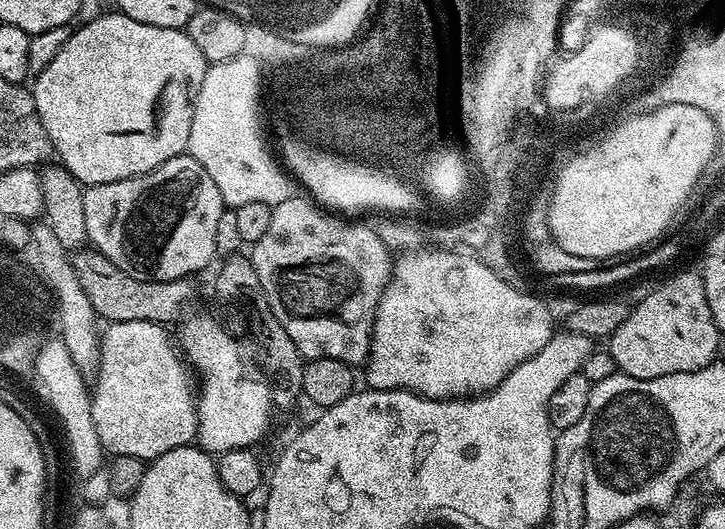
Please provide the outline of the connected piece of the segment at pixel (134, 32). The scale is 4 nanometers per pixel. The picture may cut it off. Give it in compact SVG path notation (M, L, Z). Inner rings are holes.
M123 14L103 16L97 20L81 23L79 26L81 28L77 27L73 31L70 42L66 42L66 46L62 46L62 50L58 50L54 62L50 62L50 66L46 66L46 70L38 73L35 77L36 85L31 85L30 88L42 126L46 130L46 134L52 139L55 155L57 157L60 155L58 157L59 163L64 165L81 185L91 186L118 182L131 176L141 176L144 172L162 166L170 158L181 155L188 146L190 122L192 121L192 101L196 92L202 86L206 67L204 55L200 53L198 46L194 46L194 42L188 37L187 31L178 28L159 28L142 22L134 22L134 18Z

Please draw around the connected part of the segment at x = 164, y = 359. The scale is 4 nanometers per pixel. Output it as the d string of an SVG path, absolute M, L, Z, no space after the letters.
M112 322L107 327L99 341L100 367L94 377L96 389L94 386L90 392L94 426L105 453L151 462L175 448L189 447L196 440L198 396L194 388L192 392L189 365L182 359L173 337L172 340L168 337L169 329L154 322Z

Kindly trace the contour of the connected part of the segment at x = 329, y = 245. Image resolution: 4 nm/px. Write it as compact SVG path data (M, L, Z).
M297 194L273 207L266 234L262 234L262 238L250 248L250 259L254 270L258 270L258 282L262 282L266 302L276 322L284 327L286 334L290 334L290 342L298 346L305 361L338 358L360 366L368 358L372 317L376 315L384 287L392 278L394 256L367 223L351 224L348 220L351 219L329 214L311 199Z

